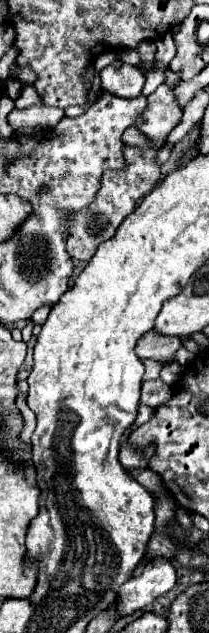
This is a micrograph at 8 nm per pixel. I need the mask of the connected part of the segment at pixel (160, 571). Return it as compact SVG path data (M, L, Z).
M158 556L150 562L138 578L128 580L118 590L118 614L128 616L148 604L152 604L158 596L172 590L176 584L176 566L172 560Z

